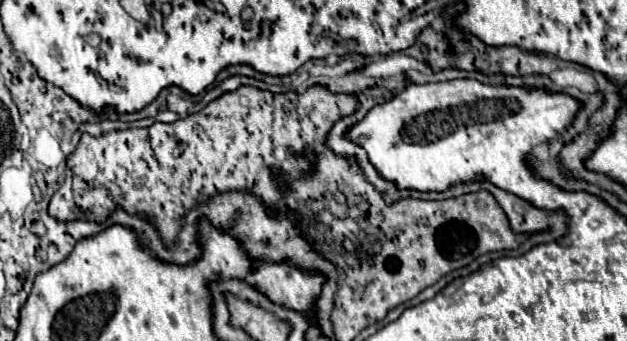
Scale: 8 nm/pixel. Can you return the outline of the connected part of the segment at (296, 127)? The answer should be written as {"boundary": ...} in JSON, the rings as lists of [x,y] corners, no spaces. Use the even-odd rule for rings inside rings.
{"boundary":[[[319,85],[309,87],[303,95],[297,93],[277,95],[255,87],[239,87],[237,91],[225,93],[221,99],[211,101],[199,113],[169,125],[155,123],[149,129],[111,131],[103,133],[99,139],[85,133],[79,141],[77,151],[67,157],[65,183],[51,197],[49,215],[59,219],[101,221],[115,207],[123,207],[129,213],[143,213],[155,219],[165,245],[171,247],[183,225],[185,213],[199,199],[211,197],[217,191],[245,189],[245,187],[249,187],[253,193],[261,197],[279,195],[279,191],[273,189],[269,169],[271,167],[285,169],[287,159],[293,157],[291,153],[301,151],[307,145],[315,149],[319,159],[331,159],[333,155],[325,147],[325,135],[337,119],[351,115],[357,107],[359,107],[357,97],[343,93],[329,93],[325,87]]]}

